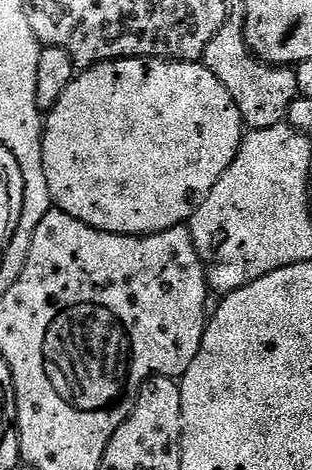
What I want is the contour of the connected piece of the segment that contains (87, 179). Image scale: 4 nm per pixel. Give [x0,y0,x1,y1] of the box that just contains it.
[43,59,245,235]

